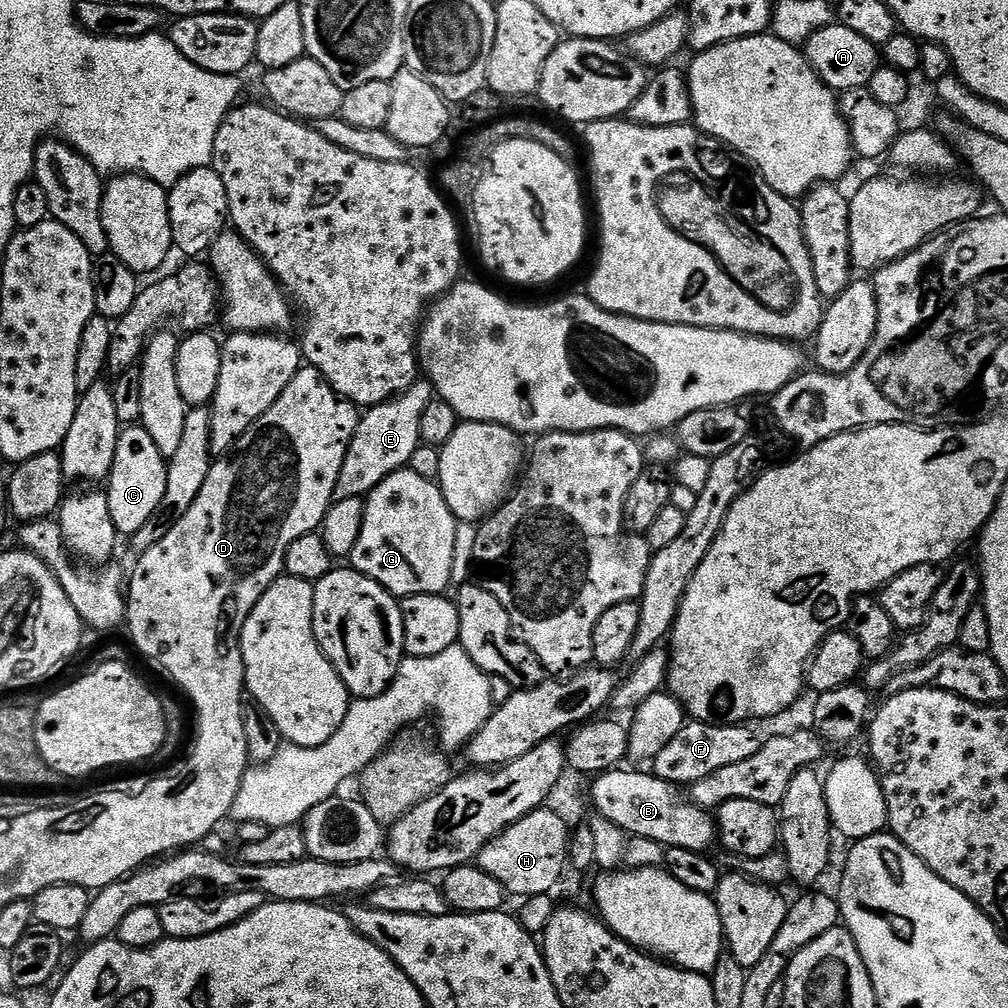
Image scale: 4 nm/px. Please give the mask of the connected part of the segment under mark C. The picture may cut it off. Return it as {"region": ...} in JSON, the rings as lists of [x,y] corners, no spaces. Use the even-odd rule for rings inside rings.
{"region":[[[143,426],[125,427],[118,438],[114,466],[106,481],[110,518],[114,518],[114,526],[121,537],[132,537],[150,522],[150,514],[158,510],[158,502],[162,502],[162,494],[166,494],[167,477],[166,457],[154,446],[154,438],[146,434]]]}

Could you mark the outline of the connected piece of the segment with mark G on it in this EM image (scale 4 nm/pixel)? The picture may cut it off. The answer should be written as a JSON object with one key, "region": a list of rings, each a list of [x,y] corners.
{"region":[[[410,470],[390,474],[373,492],[369,492],[364,500],[362,534],[358,534],[358,543],[354,545],[350,557],[351,567],[366,578],[378,582],[397,598],[418,594],[438,596],[447,593],[447,588],[452,584],[454,534],[457,523],[450,506],[446,506],[446,498],[437,481],[421,478],[419,474]]]}

